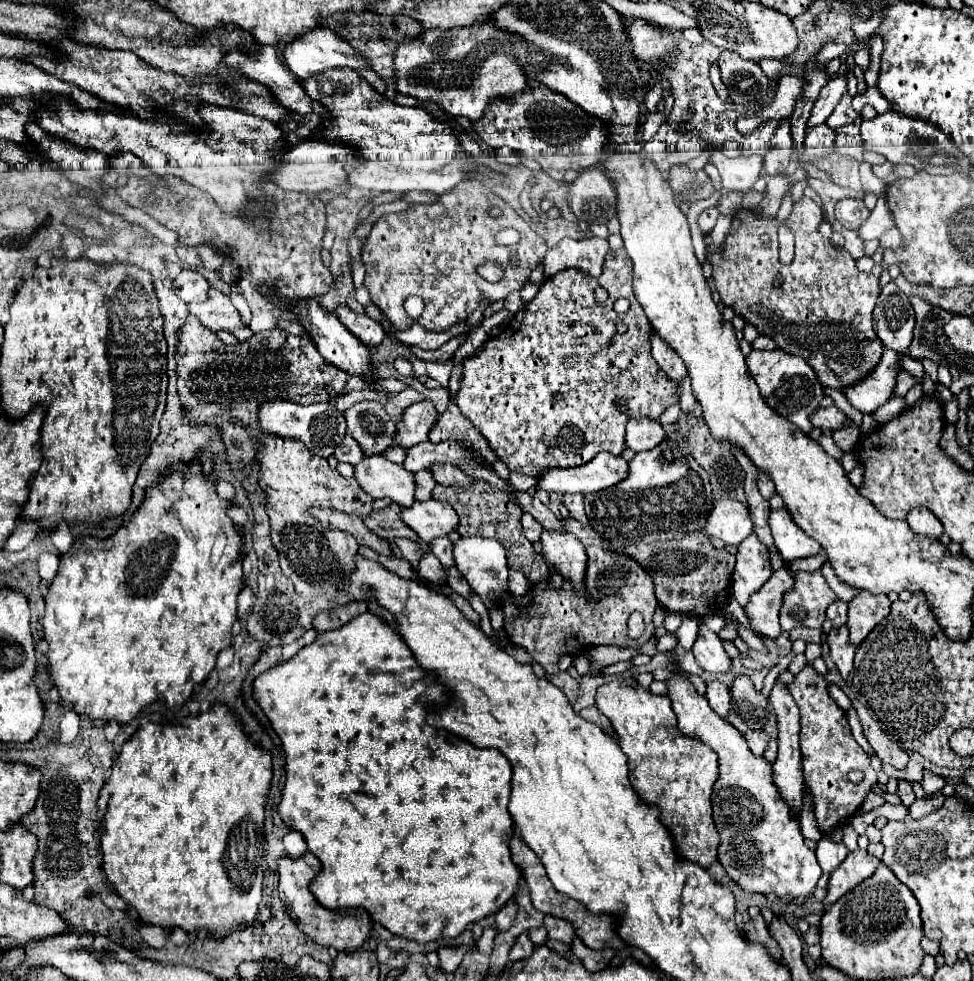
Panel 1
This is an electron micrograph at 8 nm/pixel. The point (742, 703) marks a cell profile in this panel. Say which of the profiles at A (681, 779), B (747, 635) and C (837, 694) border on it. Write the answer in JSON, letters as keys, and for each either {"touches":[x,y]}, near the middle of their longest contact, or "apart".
{"A":"apart","B":"apart","C":"apart"}

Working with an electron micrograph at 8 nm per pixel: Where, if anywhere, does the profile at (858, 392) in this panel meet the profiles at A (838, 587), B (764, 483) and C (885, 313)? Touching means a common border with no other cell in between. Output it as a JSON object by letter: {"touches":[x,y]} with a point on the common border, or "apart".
{"A":"apart","B":"apart","C":{"touches":[892,349]}}

